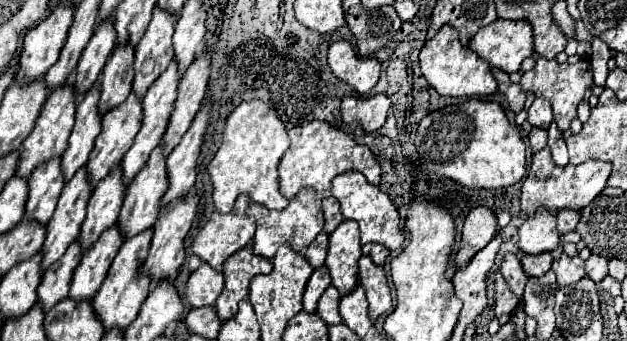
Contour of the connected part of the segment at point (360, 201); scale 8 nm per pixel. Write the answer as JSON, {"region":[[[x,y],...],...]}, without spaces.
{"region":[[[342,173],[332,179],[332,195],[338,199],[344,219],[354,219],[360,225],[360,239],[362,245],[366,243],[380,243],[386,249],[394,251],[404,243],[404,231],[400,227],[400,215],[390,201],[390,197],[376,185],[370,185],[362,173]]]}

